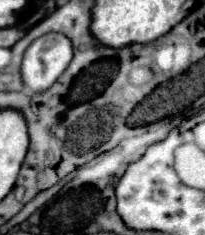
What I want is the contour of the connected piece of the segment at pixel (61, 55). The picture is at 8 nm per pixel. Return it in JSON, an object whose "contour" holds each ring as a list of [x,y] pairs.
{"contour":[[[48,32],[34,40],[22,60],[22,80],[34,92],[48,90],[72,60],[72,42],[60,32]]]}

